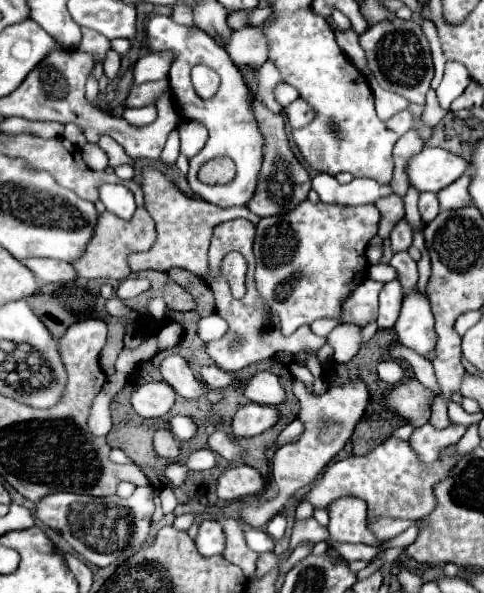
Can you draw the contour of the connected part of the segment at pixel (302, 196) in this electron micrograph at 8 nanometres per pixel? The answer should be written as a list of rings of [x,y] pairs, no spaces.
[[[253,93],[253,99],[251,99],[251,109],[253,109],[253,115],[257,119],[259,131],[265,139],[265,145],[263,145],[265,167],[261,167],[261,171],[259,171],[257,191],[255,191],[253,199],[247,203],[247,207],[259,217],[283,215],[283,213],[289,213],[291,209],[295,209],[295,205],[299,205],[301,201],[307,199],[307,193],[311,189],[311,177],[309,177],[307,169],[295,159],[293,151],[289,149],[289,141],[287,141],[287,133],[285,133],[285,115],[269,111],[255,97],[255,93]]]

